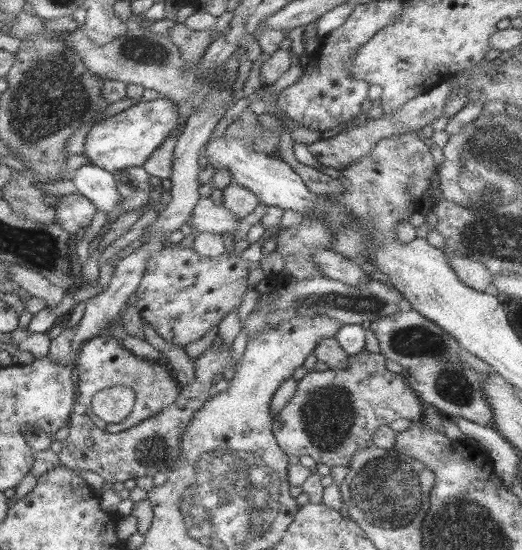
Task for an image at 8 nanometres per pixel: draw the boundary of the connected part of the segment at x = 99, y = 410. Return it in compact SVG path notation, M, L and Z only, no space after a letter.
M113 386L95 392L90 404L93 415L109 424L125 419L135 401L135 392L128 387Z

